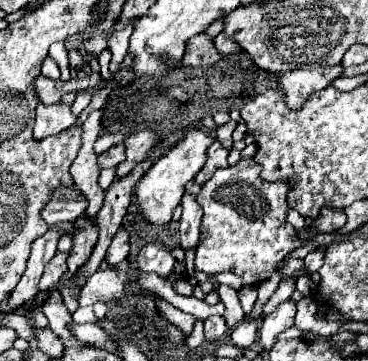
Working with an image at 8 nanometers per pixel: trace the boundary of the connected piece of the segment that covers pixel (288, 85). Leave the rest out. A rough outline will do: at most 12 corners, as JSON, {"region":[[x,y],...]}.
{"region":[[342,66],[290,70],[278,78],[284,102],[300,110]]}

